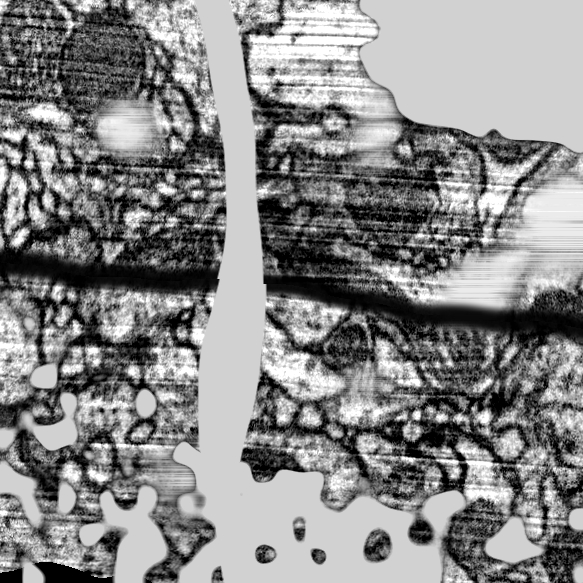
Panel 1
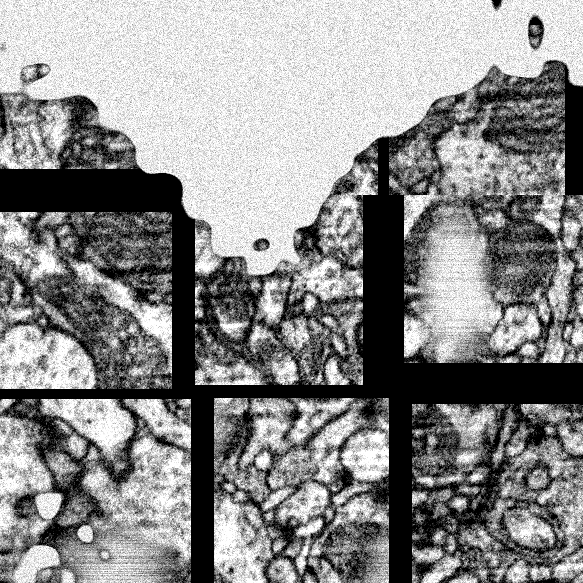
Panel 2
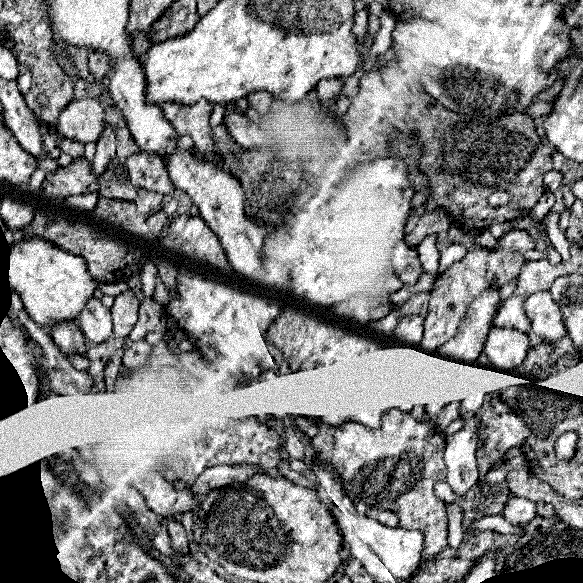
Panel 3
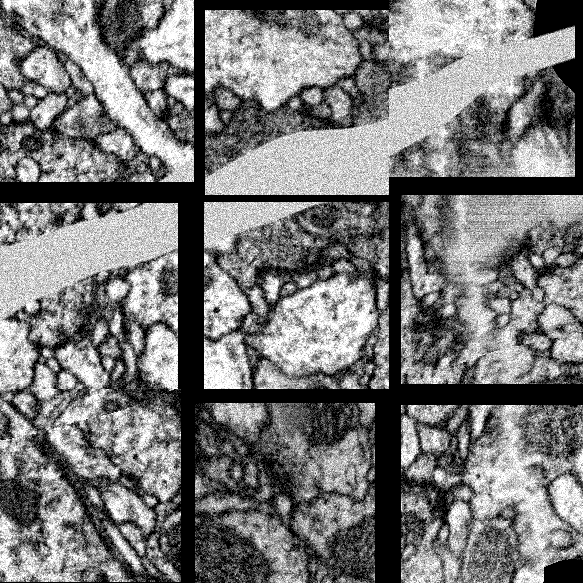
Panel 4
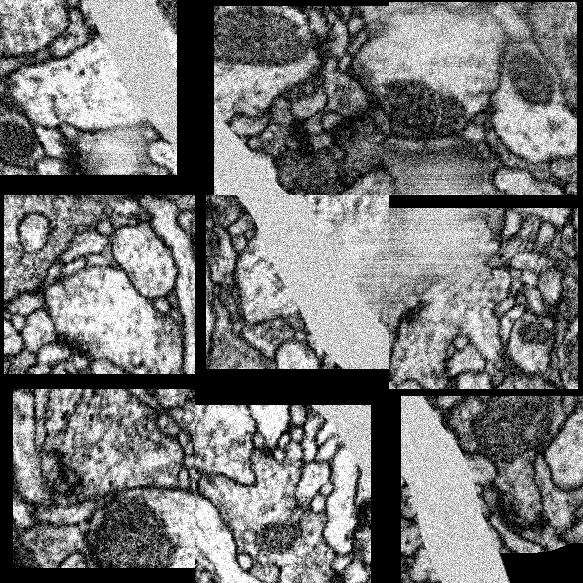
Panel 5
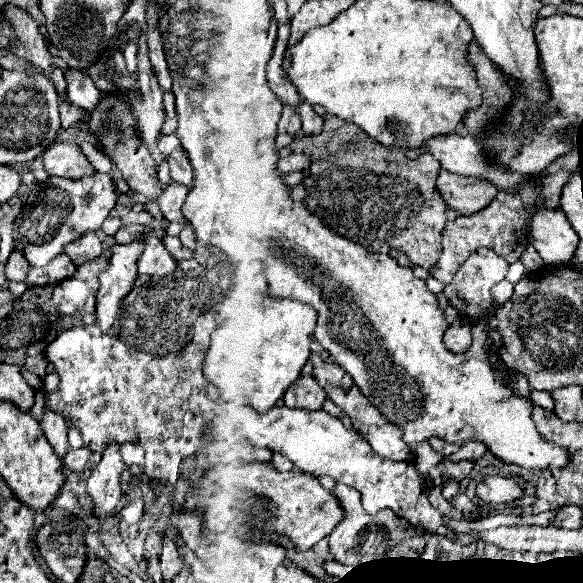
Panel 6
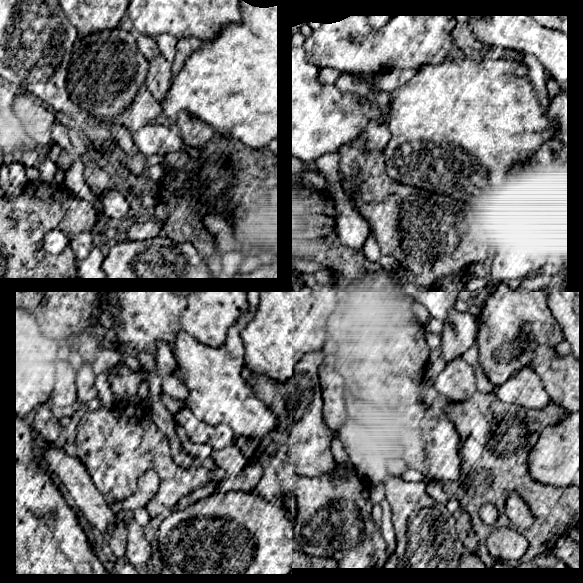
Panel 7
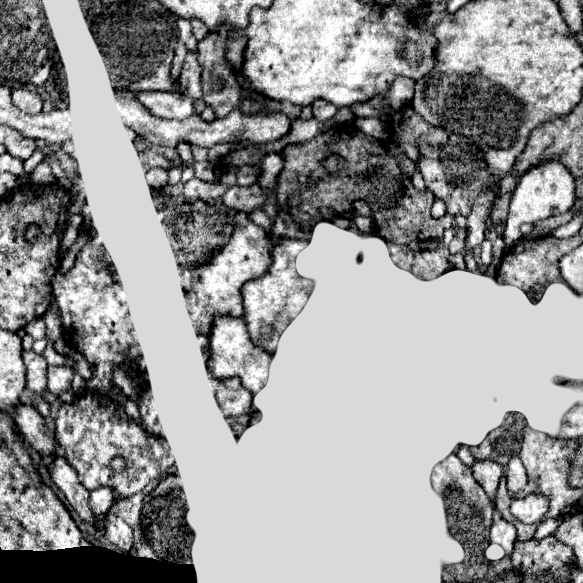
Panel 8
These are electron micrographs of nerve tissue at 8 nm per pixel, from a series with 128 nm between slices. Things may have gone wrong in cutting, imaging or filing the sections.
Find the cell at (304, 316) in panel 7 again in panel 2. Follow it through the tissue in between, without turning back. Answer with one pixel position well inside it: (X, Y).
(42, 380)

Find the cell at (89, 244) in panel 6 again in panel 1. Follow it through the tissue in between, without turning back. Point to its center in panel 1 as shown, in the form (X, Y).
(66, 186)

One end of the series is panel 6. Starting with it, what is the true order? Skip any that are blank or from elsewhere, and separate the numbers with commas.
6, 2, 1, 8, 7, 4, 3, 5

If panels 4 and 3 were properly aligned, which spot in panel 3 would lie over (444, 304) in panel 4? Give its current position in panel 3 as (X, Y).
(455, 244)

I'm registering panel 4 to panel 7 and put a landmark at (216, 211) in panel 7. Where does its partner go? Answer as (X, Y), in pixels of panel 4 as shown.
(262, 233)

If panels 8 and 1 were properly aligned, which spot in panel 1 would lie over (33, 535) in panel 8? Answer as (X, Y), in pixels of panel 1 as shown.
(16, 519)

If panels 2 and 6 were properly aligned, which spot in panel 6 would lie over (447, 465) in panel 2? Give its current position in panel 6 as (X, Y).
(427, 425)

